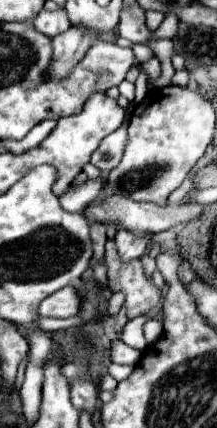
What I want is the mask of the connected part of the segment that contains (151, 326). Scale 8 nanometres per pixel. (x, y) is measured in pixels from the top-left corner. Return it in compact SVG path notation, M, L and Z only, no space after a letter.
M149 320L145 324L145 338L147 338L147 344L153 344L159 336L163 334L163 324L159 320Z

